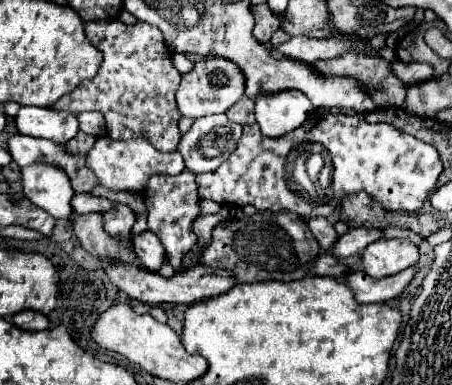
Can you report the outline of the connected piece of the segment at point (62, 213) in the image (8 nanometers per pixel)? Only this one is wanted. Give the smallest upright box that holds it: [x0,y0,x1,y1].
[23,162,71,218]

